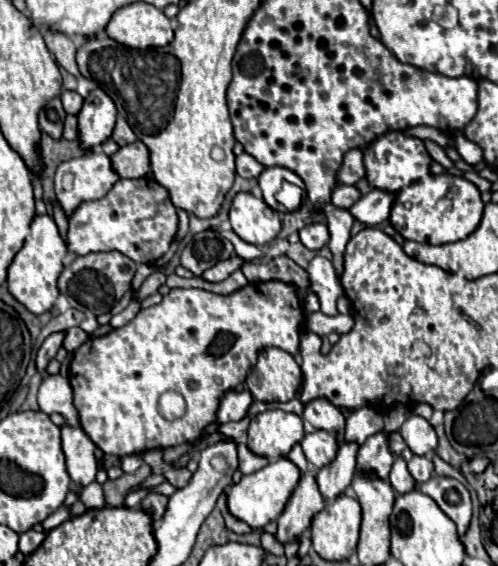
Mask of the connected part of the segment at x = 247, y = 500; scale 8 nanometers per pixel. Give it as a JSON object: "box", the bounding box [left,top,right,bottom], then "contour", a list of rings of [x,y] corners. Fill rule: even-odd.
{"box":[226,458,300,530],"contour":[[[288,458],[274,460],[268,466],[264,466],[262,470],[252,472],[248,476],[242,476],[238,484],[232,484],[230,492],[226,494],[228,512],[236,520],[246,522],[252,530],[258,530],[282,514],[282,510],[284,510],[294,486],[298,484],[298,480],[300,480],[300,470]]]}

